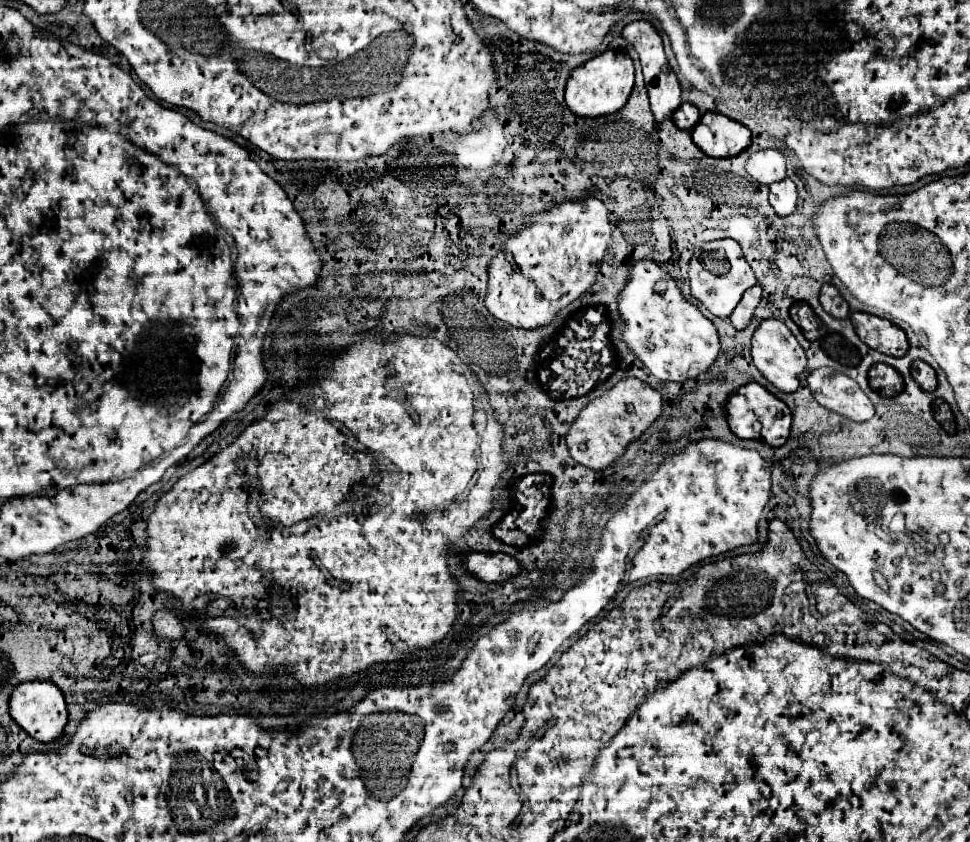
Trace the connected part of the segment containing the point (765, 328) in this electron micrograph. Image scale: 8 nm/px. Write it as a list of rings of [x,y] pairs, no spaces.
[[[767,319],[761,321],[761,325],[753,333],[753,363],[765,375],[765,379],[771,381],[779,391],[791,393],[799,387],[799,375],[803,373],[807,359],[803,347],[791,335],[785,323],[779,319]]]

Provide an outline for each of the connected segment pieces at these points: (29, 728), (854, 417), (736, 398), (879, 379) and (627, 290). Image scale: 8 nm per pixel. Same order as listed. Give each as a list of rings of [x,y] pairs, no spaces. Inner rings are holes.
[[[23,681],[11,691],[9,699],[11,717],[35,739],[47,743],[59,739],[67,725],[67,707],[61,689],[51,681]]]
[[[819,367],[809,371],[807,383],[815,401],[825,409],[835,411],[851,421],[867,421],[873,417],[871,399],[851,377],[831,367]]]
[[[747,383],[745,387],[733,391],[727,399],[725,409],[727,409],[727,423],[731,431],[741,439],[757,439],[771,447],[781,447],[789,437],[789,429],[791,429],[789,407],[759,383]]]
[[[887,363],[871,365],[867,371],[867,379],[869,379],[869,387],[885,397],[893,397],[905,389],[905,381],[903,381],[901,373],[895,371]]]
[[[649,257],[635,261],[617,301],[621,321],[625,323],[621,339],[653,377],[683,383],[707,371],[719,355],[715,325],[681,295],[677,281],[665,273],[657,261]]]

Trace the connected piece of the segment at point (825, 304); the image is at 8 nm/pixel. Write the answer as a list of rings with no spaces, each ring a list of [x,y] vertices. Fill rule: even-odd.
[[[825,283],[821,287],[821,295],[819,295],[819,301],[821,301],[821,307],[833,315],[833,317],[849,317],[849,305],[845,303],[845,299],[839,295],[839,291],[835,289],[835,285],[831,283]]]

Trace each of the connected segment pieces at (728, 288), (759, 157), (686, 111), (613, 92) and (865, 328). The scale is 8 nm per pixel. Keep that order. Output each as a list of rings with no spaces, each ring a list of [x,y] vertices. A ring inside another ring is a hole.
[[[717,239],[695,247],[693,257],[689,261],[689,281],[693,297],[699,299],[713,315],[721,319],[729,317],[737,307],[739,299],[743,297],[743,291],[757,283],[749,263],[743,257],[739,243],[735,243],[733,239]]]
[[[761,149],[751,153],[745,163],[745,171],[759,183],[771,185],[785,179],[785,157],[777,149]]]
[[[681,103],[681,107],[671,115],[671,119],[679,129],[691,129],[699,121],[699,109],[691,103]]]
[[[607,49],[605,53],[589,59],[587,63],[575,67],[567,79],[565,101],[567,107],[581,117],[599,117],[611,115],[627,103],[627,95],[631,95],[633,87],[633,61],[627,51]]]
[[[851,313],[851,323],[855,327],[855,333],[863,343],[867,343],[871,349],[891,355],[891,357],[903,357],[909,349],[905,331],[899,329],[895,323],[869,315],[869,313]]]

